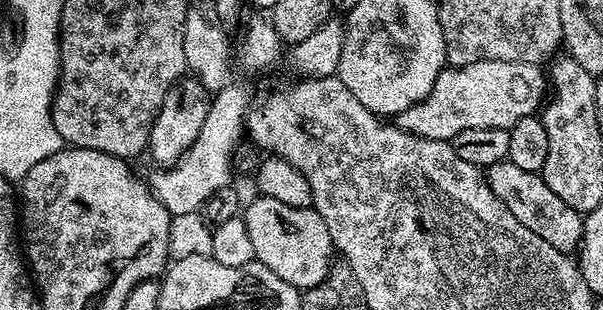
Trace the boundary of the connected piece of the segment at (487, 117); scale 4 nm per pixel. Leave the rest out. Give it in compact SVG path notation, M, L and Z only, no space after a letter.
M481 61L455 69L447 67L420 103L397 114L399 129L433 141L450 141L472 127L511 129L520 119L535 116L548 97L548 77L542 65L511 61Z

